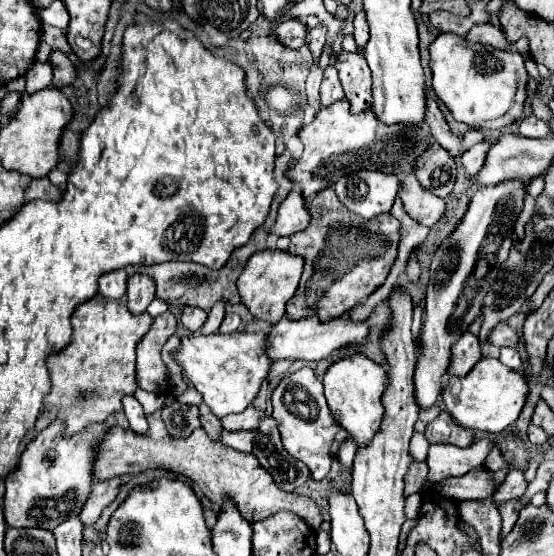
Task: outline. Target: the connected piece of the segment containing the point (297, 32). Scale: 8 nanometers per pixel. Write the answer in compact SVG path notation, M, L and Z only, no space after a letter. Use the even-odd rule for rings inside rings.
M289 18L285 22L279 22L275 26L275 36L287 44L289 48L301 48L305 44L305 38L307 38L307 24L303 24L301 20L297 18Z

